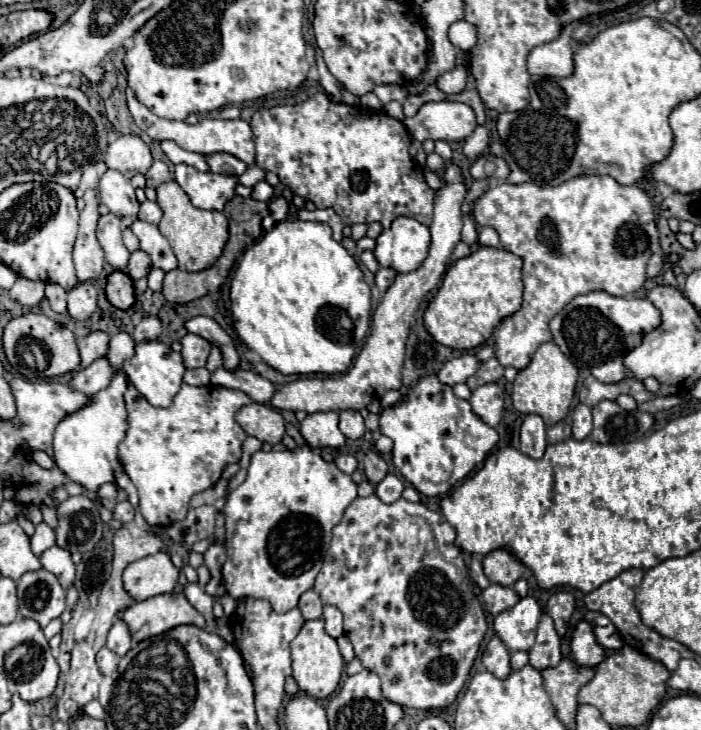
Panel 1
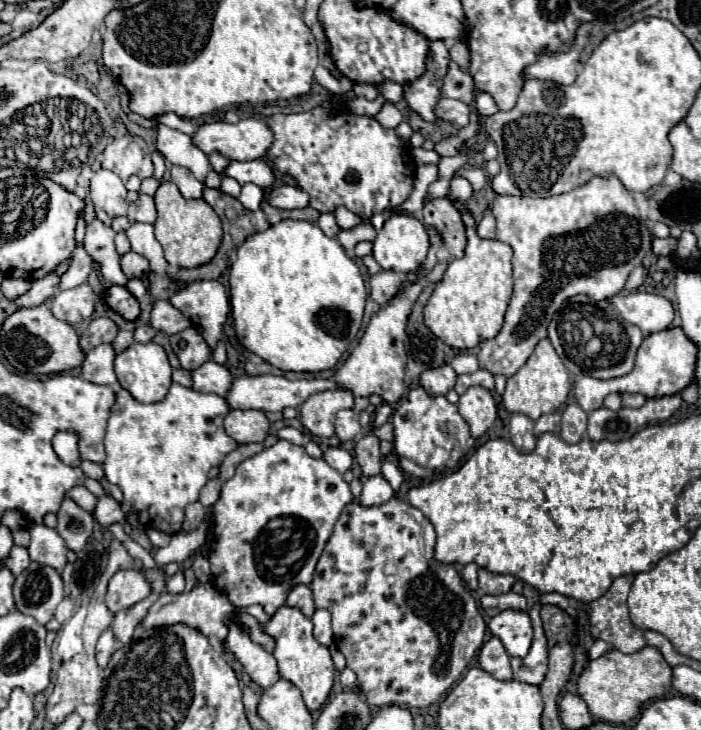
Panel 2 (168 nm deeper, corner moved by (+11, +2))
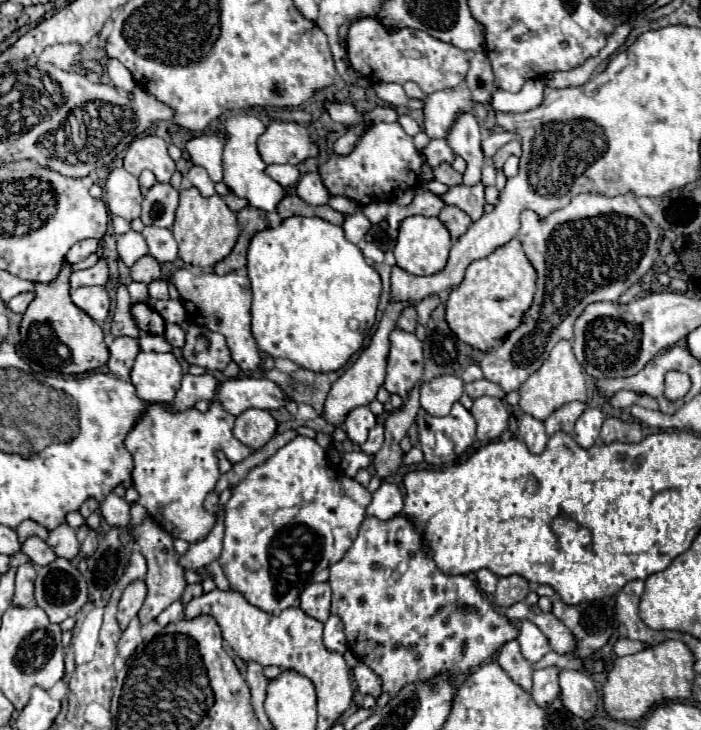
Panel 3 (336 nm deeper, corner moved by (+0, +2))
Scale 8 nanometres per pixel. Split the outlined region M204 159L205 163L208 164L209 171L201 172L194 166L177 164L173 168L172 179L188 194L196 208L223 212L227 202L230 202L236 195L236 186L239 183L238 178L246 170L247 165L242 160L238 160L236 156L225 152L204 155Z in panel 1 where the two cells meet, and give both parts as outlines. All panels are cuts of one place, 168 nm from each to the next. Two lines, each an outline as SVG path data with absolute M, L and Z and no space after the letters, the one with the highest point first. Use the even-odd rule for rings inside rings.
M215 152L214 154L204 155L205 163L208 164L209 171L226 175L242 175L247 165L236 156L225 152Z
M177 164L172 179L188 194L196 208L223 212L227 202L236 195L239 176L201 172L194 166Z

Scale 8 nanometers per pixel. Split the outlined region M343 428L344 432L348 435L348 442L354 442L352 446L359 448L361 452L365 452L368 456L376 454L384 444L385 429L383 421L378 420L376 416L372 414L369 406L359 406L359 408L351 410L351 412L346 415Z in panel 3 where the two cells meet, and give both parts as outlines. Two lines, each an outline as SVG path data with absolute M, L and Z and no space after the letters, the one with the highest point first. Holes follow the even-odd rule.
M359 406L354 408L346 415L346 419L343 422L343 430L348 435L348 442L354 442L354 447L362 445L367 438L370 430L376 426L378 419L369 406Z
M378 420L376 426L370 430L367 440L362 445L357 446L361 452L365 452L368 456L376 454L382 447L385 440L385 429L383 421Z

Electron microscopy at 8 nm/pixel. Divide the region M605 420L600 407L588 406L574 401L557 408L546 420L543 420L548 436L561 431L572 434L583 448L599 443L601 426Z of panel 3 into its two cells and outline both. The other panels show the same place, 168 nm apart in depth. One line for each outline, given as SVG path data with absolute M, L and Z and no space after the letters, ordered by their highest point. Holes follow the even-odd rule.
M574 401L557 408L546 420L543 420L546 434L553 436L558 431L572 434L578 417L587 406L586 403Z
M587 406L574 425L573 438L583 448L599 443L601 426L605 420L600 407Z

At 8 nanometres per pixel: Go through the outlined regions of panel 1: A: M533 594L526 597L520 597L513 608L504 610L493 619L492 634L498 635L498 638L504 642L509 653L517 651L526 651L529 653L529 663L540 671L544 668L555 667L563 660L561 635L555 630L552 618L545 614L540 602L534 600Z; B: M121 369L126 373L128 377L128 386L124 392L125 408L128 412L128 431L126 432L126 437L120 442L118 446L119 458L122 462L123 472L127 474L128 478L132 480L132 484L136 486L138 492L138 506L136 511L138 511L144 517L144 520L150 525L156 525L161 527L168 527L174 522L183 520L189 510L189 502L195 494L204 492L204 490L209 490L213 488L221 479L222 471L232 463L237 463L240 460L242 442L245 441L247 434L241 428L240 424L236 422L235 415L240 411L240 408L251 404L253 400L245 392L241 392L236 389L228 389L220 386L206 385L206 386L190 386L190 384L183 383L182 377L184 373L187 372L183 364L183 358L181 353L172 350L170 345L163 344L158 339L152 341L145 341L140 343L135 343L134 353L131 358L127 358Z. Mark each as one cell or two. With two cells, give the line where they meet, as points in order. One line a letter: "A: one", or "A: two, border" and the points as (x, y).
A: two, border (544, 612), (539, 617), (535, 629), (534, 643), (529, 652)
B: two, border (128, 383), (131, 383), (148, 401), (158, 407), (169, 406), (173, 396), (183, 383)

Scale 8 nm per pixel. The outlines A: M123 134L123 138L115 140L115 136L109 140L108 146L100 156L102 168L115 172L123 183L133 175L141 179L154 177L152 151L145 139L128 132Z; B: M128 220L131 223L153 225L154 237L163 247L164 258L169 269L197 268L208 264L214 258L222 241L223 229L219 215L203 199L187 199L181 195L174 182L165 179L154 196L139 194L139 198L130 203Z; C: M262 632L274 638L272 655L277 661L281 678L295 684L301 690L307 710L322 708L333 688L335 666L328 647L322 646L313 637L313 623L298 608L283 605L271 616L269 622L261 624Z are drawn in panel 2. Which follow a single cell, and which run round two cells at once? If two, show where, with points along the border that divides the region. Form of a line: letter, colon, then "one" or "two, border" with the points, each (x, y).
A: one
B: two, border (154, 196), (157, 214), (153, 226)
C: one

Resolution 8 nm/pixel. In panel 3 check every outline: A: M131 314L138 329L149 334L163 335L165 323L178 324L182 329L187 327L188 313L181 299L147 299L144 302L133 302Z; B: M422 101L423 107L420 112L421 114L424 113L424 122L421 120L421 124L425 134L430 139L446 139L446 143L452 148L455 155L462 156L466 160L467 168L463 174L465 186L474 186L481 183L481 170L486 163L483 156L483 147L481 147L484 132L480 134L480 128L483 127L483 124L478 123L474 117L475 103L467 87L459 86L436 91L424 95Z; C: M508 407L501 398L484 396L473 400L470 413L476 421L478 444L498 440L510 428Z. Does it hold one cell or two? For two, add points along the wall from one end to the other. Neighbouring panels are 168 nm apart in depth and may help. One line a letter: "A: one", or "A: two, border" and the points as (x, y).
A: two, border (147, 301), (156, 312), (165, 322)
B: two, border (472, 113), (462, 112), (451, 123), (444, 136), (445, 138)
C: one

